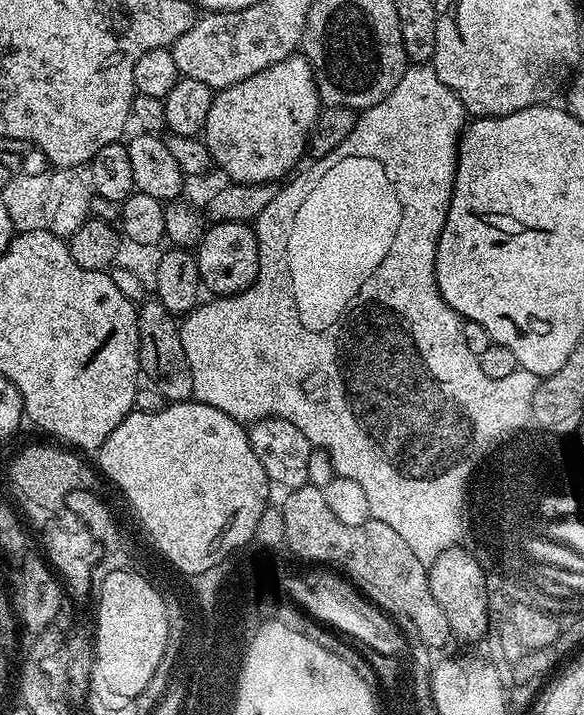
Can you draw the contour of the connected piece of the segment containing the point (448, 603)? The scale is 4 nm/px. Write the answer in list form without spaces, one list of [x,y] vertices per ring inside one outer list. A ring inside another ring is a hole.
[[[453,546],[447,548],[433,564],[427,565],[430,590],[434,593],[434,599],[438,606],[442,606],[442,614],[446,614],[446,622],[450,622],[450,630],[453,637],[460,640],[480,640],[489,635],[488,601],[490,580],[486,570],[480,565],[479,559],[467,548]]]

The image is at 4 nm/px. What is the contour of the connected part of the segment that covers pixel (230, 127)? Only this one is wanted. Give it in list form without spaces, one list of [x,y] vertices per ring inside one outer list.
[[[293,54],[234,86],[219,89],[212,97],[202,139],[210,150],[213,165],[217,169],[221,168],[229,176],[229,181],[237,184],[275,185],[297,167],[295,164],[300,159],[305,159],[308,136],[321,111],[320,95],[316,89],[312,67],[303,54]]]

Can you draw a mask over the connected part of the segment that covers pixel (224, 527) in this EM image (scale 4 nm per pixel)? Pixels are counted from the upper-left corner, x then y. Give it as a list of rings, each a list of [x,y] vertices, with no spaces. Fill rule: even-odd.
[[[195,398],[169,403],[157,412],[137,412],[133,410],[116,427],[114,434],[110,434],[110,438],[106,438],[106,442],[102,442],[102,446],[98,449],[98,456],[100,456],[101,468],[99,468],[99,471],[105,477],[114,477],[120,484],[123,484],[124,491],[132,498],[132,503],[140,509],[140,515],[144,517],[144,523],[148,524],[148,528],[152,529],[152,534],[156,536],[156,540],[160,541],[160,547],[164,548],[168,556],[182,568],[206,568],[209,564],[213,564],[213,561],[225,556],[228,549],[244,547],[255,537],[258,518],[262,518],[262,510],[269,507],[270,504],[270,500],[268,500],[270,481],[266,470],[262,470],[262,462],[258,462],[258,454],[254,454],[254,450],[250,446],[250,438],[245,425],[241,421],[230,418],[230,414],[222,414],[222,410],[214,410],[214,406],[201,404]]]

